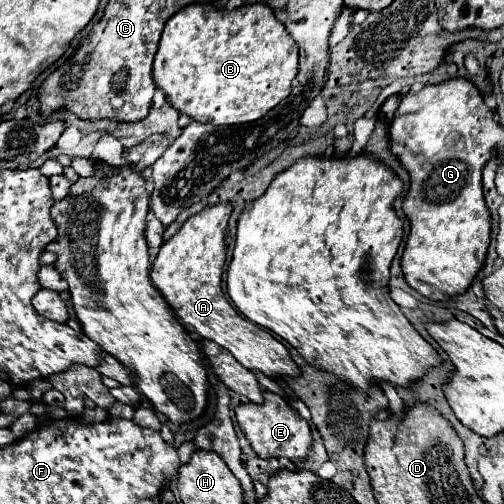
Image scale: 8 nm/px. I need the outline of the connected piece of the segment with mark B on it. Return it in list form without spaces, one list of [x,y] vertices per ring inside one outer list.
[[[191,4],[171,16],[165,24],[153,62],[153,80],[167,96],[167,102],[195,122],[235,126],[263,118],[283,98],[287,98],[291,94],[291,82],[297,76],[297,66],[297,44],[275,18],[271,8],[253,4],[229,12],[217,10],[209,4]]]

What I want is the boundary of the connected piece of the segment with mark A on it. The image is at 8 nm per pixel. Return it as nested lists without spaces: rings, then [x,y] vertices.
[[[219,202],[189,216],[181,230],[161,246],[159,256],[153,262],[151,280],[167,298],[169,306],[187,332],[195,332],[201,338],[223,346],[251,372],[263,372],[269,378],[299,376],[299,366],[291,360],[289,350],[267,330],[243,318],[221,292],[221,276],[225,266],[225,232],[231,212],[231,202]]]

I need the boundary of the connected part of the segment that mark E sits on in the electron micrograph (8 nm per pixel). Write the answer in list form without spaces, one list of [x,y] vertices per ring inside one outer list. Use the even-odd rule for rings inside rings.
[[[265,392],[263,404],[239,404],[235,408],[235,418],[243,434],[247,436],[251,448],[259,458],[289,458],[289,460],[301,460],[307,456],[307,450],[311,446],[311,428],[307,420],[299,416],[297,410],[293,410],[279,394]]]

